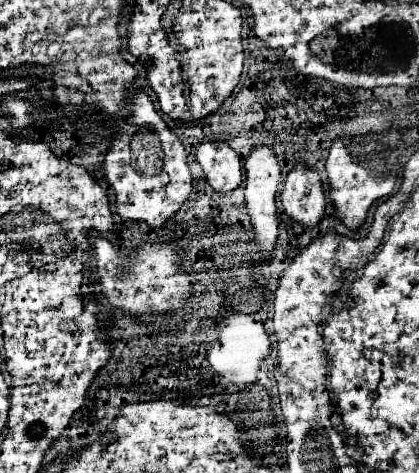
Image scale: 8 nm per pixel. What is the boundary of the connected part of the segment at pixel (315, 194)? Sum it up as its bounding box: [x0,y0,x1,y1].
[281,163,325,229]

